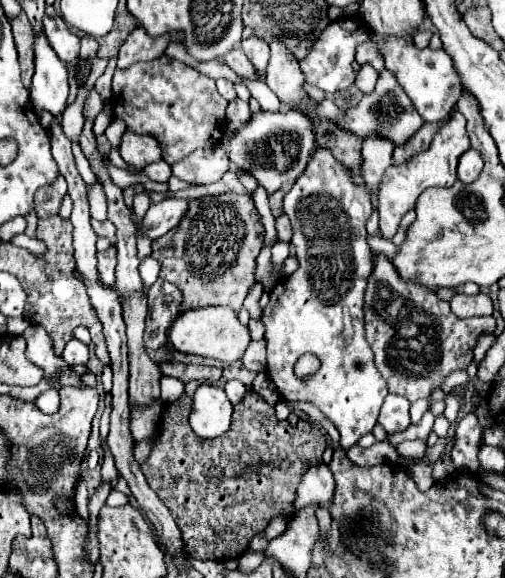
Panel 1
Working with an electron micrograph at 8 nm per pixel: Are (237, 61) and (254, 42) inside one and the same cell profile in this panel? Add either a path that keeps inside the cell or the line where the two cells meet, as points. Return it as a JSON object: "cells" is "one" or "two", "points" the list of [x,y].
{"cells":"two","points":[[239,45],[246,54],[246,57],[252,62],[254,69],[257,70],[257,76],[260,78]]}

